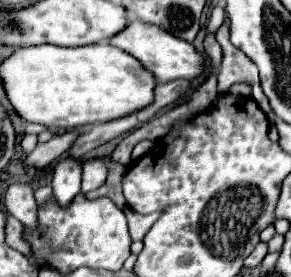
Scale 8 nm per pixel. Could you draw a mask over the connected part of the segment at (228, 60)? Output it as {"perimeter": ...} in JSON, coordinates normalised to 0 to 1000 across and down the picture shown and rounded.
{"perimeter":[[[780,72],[746,108],[739,137],[746,137],[746,152],[759,159],[759,181],[766,181],[766,224],[759,224],[753,274],[746,274],[753,282],[753,310],[746,310],[753,332],[780,332],[814,296],[849,296],[863,310],[869,361],[924,419],[924,433],[945,440],[945,412],[938,412],[938,397],[924,383],[924,361],[904,339],[897,303],[890,303],[890,260],[883,260],[876,231],[821,173],[808,173],[794,159],[794,144],[787,144],[787,79]]]}

